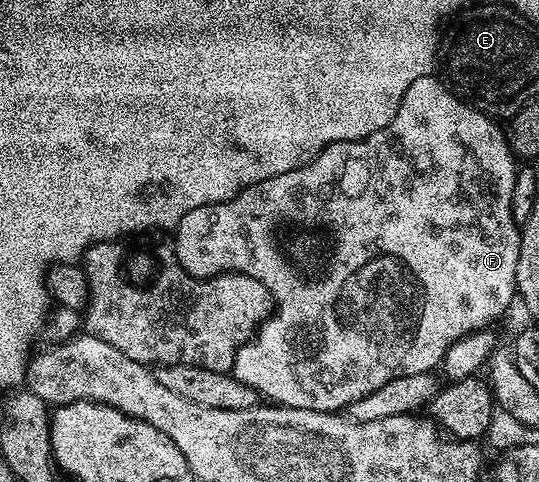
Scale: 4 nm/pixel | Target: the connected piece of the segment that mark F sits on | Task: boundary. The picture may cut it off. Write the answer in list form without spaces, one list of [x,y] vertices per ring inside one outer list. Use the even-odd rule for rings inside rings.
[[[432,76],[430,78],[413,80],[413,84],[409,84],[409,88],[405,92],[405,96],[393,116],[393,120],[383,130],[373,132],[368,138],[360,138],[357,142],[334,142],[332,146],[326,146],[309,164],[305,164],[293,172],[285,172],[281,176],[273,176],[269,180],[261,180],[261,184],[253,184],[249,188],[245,188],[235,198],[230,198],[224,202],[214,202],[208,206],[193,208],[189,212],[185,212],[185,216],[179,221],[178,226],[175,227],[173,231],[175,255],[181,264],[181,268],[185,268],[185,272],[189,272],[195,278],[212,278],[218,274],[230,273],[253,276],[253,280],[261,280],[267,285],[271,297],[275,299],[275,309],[271,317],[256,330],[255,336],[250,338],[239,349],[235,357],[235,369],[233,371],[235,378],[241,380],[241,384],[249,384],[249,388],[253,388],[259,393],[260,399],[266,400],[271,404],[292,406],[298,410],[316,410],[317,412],[325,412],[326,414],[346,411],[347,407],[357,400],[361,400],[361,396],[365,396],[369,392],[377,392],[377,388],[381,388],[381,384],[385,384],[397,376],[412,374],[413,372],[434,371],[442,363],[445,352],[449,352],[449,348],[453,348],[453,344],[457,344],[457,340],[461,340],[478,330],[494,327],[494,322],[510,308],[511,301],[516,301],[515,277],[517,276],[521,226],[520,223],[513,220],[513,208],[511,205],[513,204],[513,180],[515,179],[517,169],[517,159],[511,152],[511,143],[508,135],[505,133],[504,127],[502,130],[499,127],[502,125],[496,119],[490,118],[488,114],[482,114],[480,110],[474,110],[460,95],[453,94],[450,86],[444,84],[440,79],[439,83],[437,79],[438,77]]]

